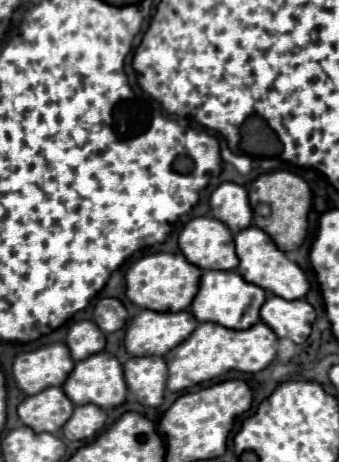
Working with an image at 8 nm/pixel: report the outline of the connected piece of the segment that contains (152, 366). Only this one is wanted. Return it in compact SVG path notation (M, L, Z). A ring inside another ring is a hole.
M160 356L130 358L124 364L124 380L142 406L160 406L166 388L166 362Z

